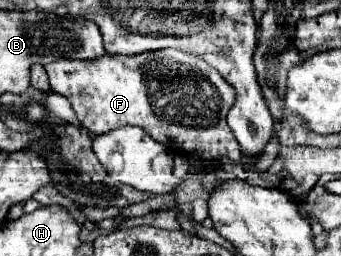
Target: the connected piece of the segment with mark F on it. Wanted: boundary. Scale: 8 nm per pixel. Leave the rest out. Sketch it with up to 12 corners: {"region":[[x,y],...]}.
{"region":[[162,49],[44,65],[94,135],[240,161],[232,85]]}

